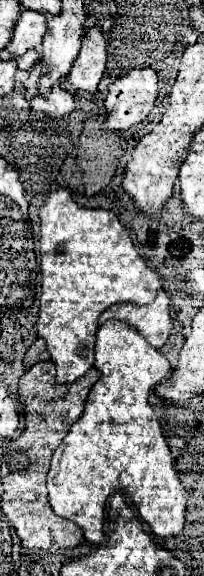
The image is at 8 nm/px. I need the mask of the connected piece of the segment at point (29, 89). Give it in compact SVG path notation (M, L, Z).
M38 60L29 72L29 77L24 83L25 97L28 99L34 111L42 111L42 113L50 113L52 117L62 117L68 115L74 109L74 97L72 93L64 91L60 85L54 85L50 89L48 95L38 95L35 89L35 80L37 80L37 72L45 72L46 67L42 60Z

